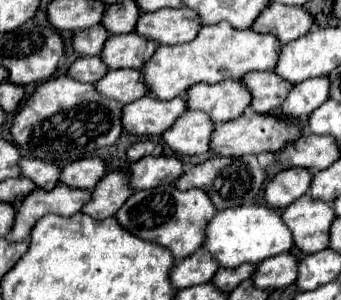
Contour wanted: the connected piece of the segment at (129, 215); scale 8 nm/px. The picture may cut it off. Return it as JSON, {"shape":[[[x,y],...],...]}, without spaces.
{"shape":[[[162,184],[162,186],[150,188],[150,190],[134,192],[128,198],[128,202],[120,208],[116,218],[126,230],[136,234],[138,238],[156,242],[156,244],[168,248],[176,260],[178,258],[184,260],[192,254],[186,250],[196,252],[202,248],[204,238],[206,238],[206,226],[214,214],[216,214],[216,208],[204,190],[200,190],[200,188],[178,190],[176,184]]]}

